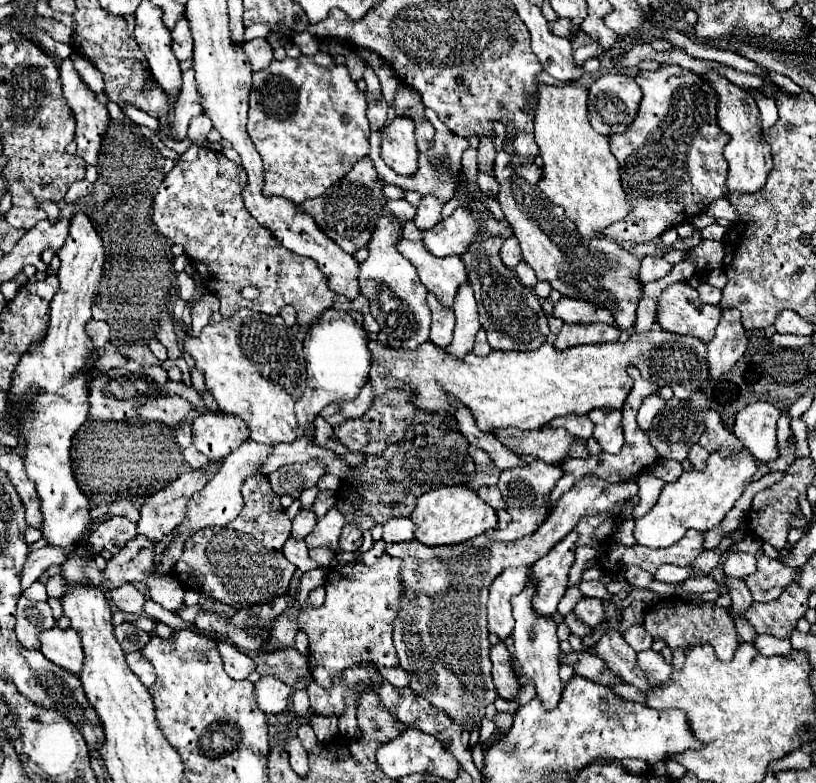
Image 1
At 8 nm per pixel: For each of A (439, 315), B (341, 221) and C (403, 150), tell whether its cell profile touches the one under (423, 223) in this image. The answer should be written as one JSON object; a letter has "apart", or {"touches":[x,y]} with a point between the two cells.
{"A":"apart","B":"apart","C":"apart"}

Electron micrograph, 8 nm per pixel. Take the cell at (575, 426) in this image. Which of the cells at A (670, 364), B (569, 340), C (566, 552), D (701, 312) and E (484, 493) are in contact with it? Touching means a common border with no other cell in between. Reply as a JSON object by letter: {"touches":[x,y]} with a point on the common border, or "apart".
{"A":{"touches":[565,415]},"B":"apart","C":"apart","D":"apart","E":"apart"}

